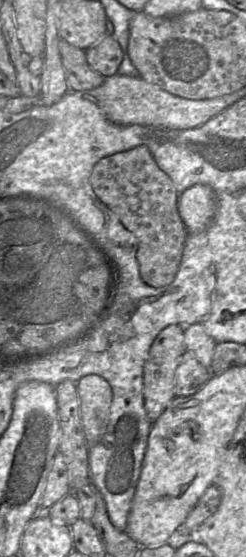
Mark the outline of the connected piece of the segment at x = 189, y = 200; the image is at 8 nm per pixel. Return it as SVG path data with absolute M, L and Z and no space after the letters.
M196 184L178 198L178 213L188 234L205 231L217 210L217 199L213 189L205 184Z

